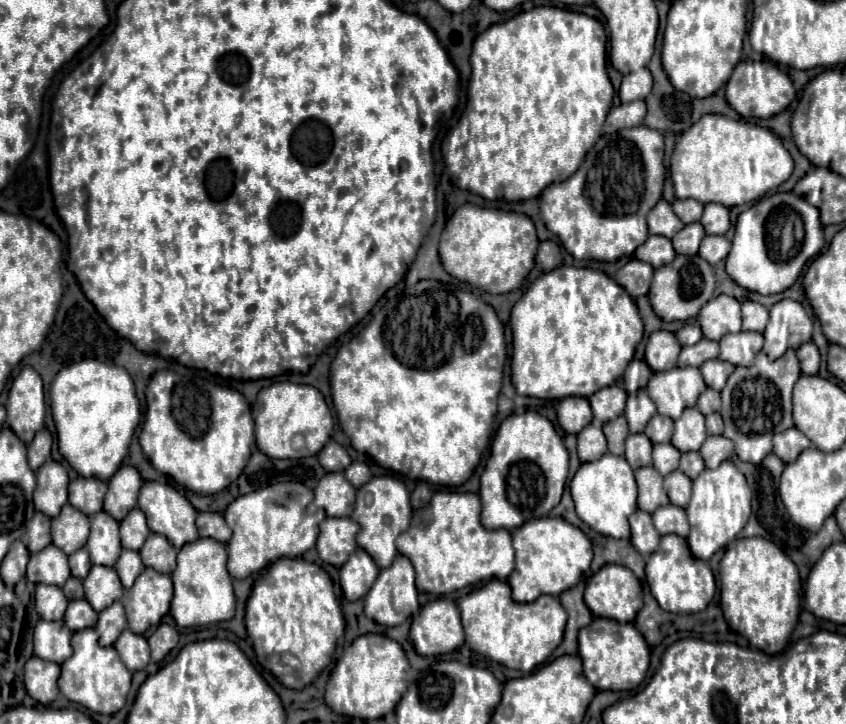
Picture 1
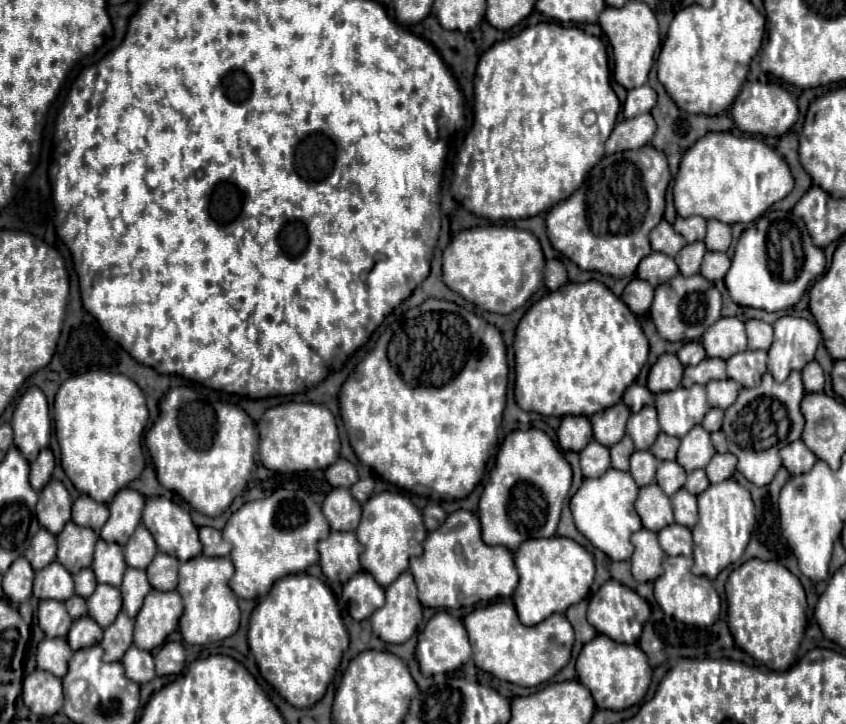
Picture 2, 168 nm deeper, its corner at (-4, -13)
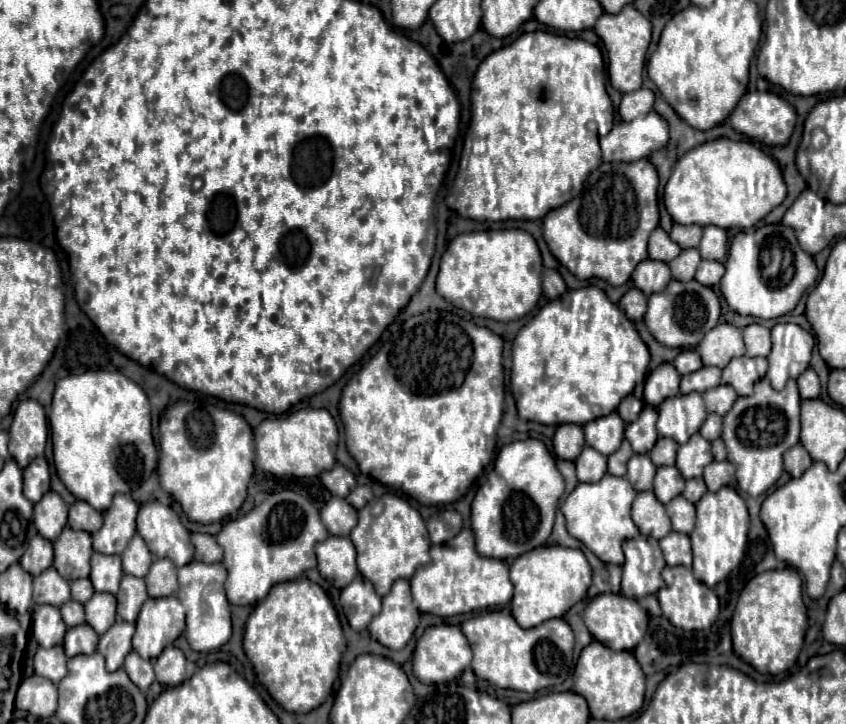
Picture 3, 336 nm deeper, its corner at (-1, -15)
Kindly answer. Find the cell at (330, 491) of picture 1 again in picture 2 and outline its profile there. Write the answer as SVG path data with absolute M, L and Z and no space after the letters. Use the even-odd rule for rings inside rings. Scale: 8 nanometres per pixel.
M332 489L322 503L322 513L332 531L354 531L360 523L360 503L348 489Z

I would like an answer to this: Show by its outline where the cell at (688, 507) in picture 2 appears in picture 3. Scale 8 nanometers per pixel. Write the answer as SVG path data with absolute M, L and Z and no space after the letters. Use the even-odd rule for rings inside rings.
M677 495L665 505L665 511L673 523L673 531L691 533L695 527L695 505L689 503L683 495Z

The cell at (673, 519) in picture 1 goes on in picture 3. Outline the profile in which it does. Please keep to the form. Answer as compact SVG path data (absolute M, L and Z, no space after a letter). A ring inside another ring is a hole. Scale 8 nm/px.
M671 531L665 539L659 541L661 551L665 555L665 561L669 567L675 565L685 565L691 567L691 543L689 543L689 535Z

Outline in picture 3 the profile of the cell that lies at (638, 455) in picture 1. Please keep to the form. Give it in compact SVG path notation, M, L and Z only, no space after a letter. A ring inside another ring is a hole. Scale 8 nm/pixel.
M633 455L627 463L627 479L633 485L635 491L649 491L653 487L653 477L655 477L657 467L653 467L653 461L649 455Z

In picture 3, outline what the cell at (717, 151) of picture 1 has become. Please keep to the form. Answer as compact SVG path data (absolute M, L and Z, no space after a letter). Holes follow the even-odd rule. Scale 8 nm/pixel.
M713 139L685 153L665 185L663 201L679 225L717 225L721 229L749 229L769 215L787 195L779 165L747 141Z

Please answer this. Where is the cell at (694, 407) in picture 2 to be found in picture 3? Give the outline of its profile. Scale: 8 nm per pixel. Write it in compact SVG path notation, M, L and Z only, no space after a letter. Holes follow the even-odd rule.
M677 395L677 399L665 399L661 407L657 407L657 431L663 437L673 441L687 443L693 433L699 431L703 425L707 411L703 403L703 395Z

